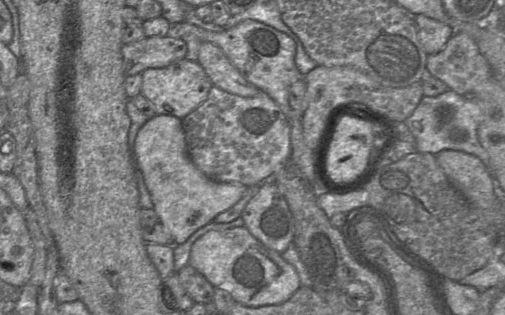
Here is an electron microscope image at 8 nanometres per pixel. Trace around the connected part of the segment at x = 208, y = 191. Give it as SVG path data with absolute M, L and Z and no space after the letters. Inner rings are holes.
M156 114L139 130L133 158L141 171L159 221L173 237L174 244L186 242L198 229L235 205L248 187L241 183L218 182L206 177L192 162L182 120Z

